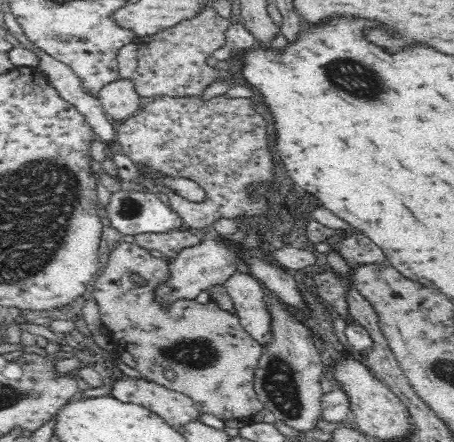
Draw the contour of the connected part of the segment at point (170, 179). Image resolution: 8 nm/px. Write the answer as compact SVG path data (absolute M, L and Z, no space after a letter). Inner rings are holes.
M136 163L136 167L138 167L138 173L142 175L142 179L156 185L158 189L166 189L166 191L174 193L176 197L182 197L182 199L186 199L190 203L206 201L206 195L208 195L206 189L198 181L194 181L190 177L162 173L162 171L146 165L146 163Z

